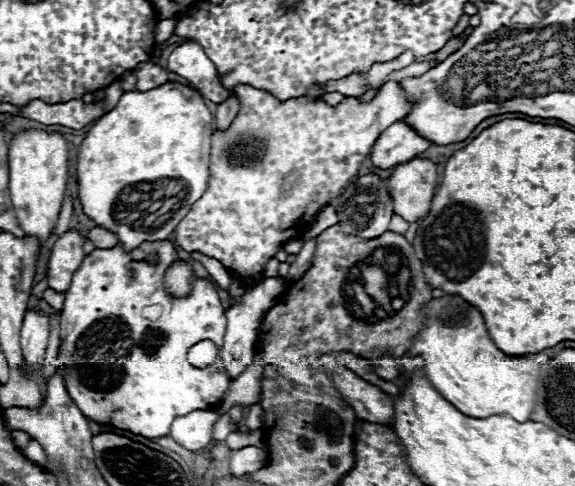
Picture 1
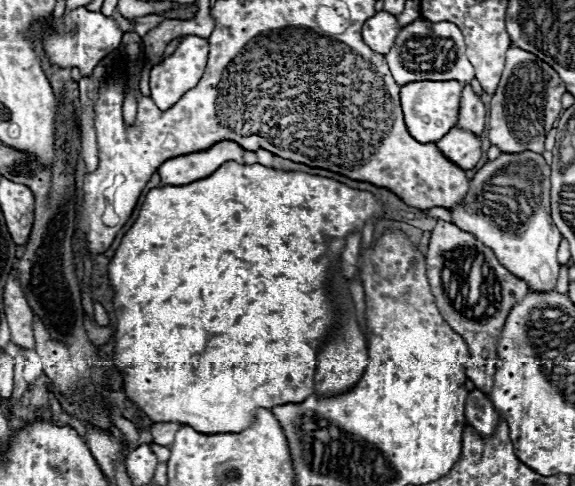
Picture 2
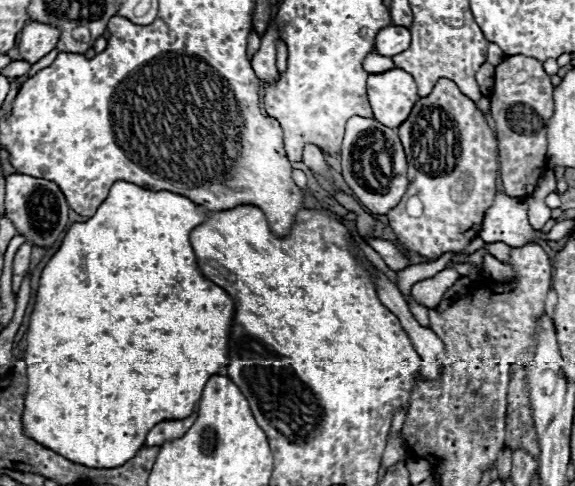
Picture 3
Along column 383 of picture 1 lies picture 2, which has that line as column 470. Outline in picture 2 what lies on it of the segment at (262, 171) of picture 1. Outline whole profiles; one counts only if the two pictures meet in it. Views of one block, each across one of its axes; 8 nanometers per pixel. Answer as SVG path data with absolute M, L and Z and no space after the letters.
M470 86L462 88L462 98L460 98L460 112L458 112L458 122L456 128L460 130L472 130L472 134L480 136L486 120L486 110L482 100L472 92Z

